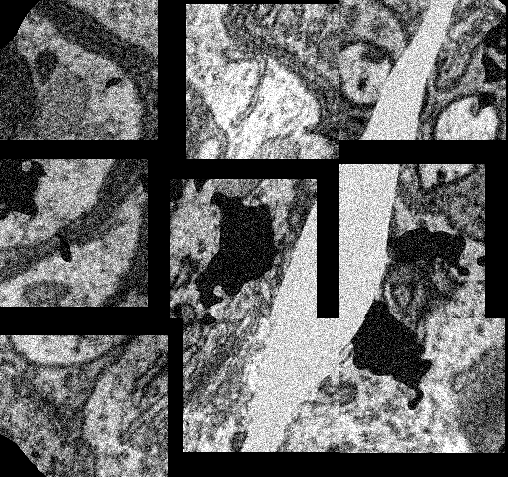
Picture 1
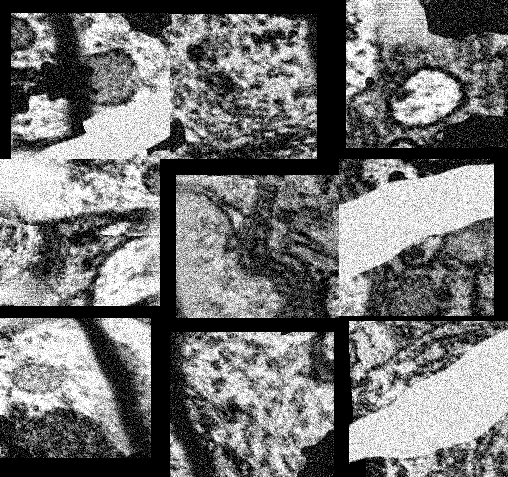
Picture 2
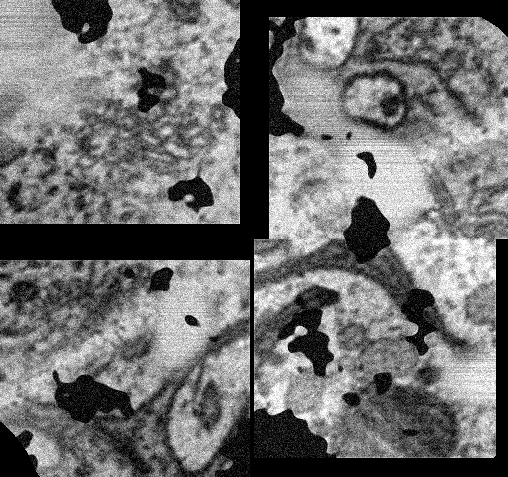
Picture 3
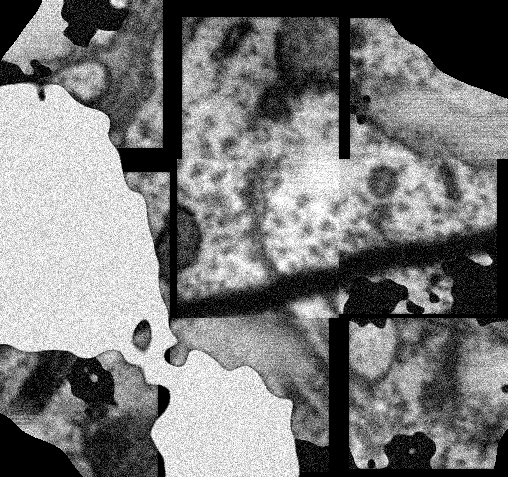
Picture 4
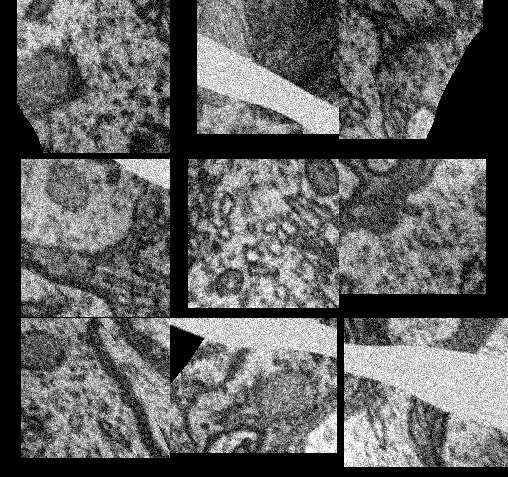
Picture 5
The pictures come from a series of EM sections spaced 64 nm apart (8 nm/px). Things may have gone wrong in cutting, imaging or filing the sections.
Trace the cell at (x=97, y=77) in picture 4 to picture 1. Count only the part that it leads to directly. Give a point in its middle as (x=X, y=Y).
(x=363, y=68)

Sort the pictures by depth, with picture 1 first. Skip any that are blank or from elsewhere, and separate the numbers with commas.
1, 3, 2, 5, 4

